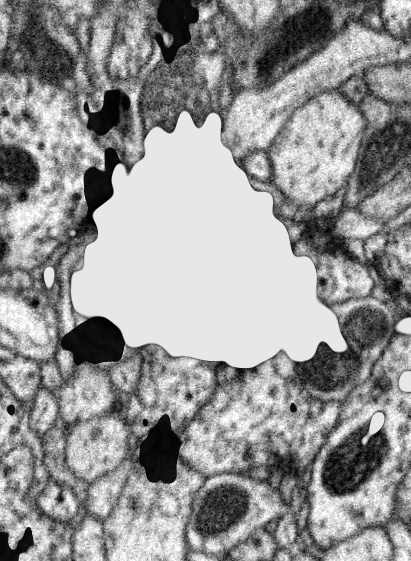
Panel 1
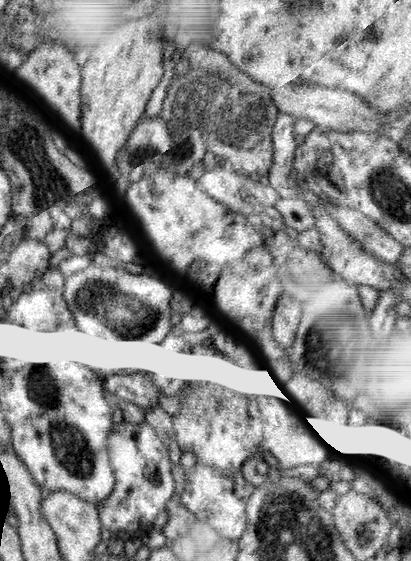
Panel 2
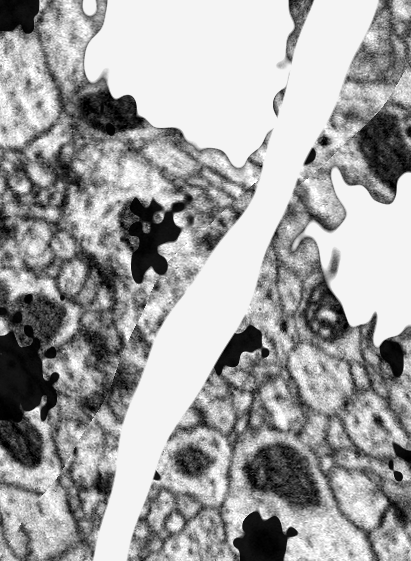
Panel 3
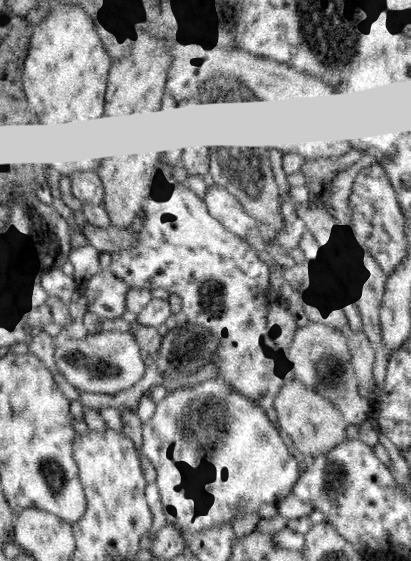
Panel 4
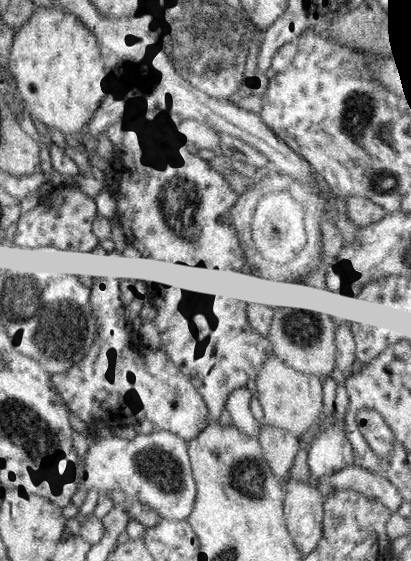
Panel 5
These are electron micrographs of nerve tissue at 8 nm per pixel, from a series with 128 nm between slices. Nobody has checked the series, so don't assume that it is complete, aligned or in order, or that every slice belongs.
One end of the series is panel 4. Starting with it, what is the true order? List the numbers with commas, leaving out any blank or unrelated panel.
4, 2, 3, 5, 1

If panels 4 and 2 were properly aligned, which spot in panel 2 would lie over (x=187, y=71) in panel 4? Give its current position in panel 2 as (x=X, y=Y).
(x=166, y=89)

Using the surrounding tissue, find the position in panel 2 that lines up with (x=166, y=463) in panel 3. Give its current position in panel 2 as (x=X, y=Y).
(x=176, y=491)

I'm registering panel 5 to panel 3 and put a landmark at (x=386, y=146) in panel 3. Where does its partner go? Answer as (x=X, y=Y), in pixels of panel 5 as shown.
(x=357, y=134)

